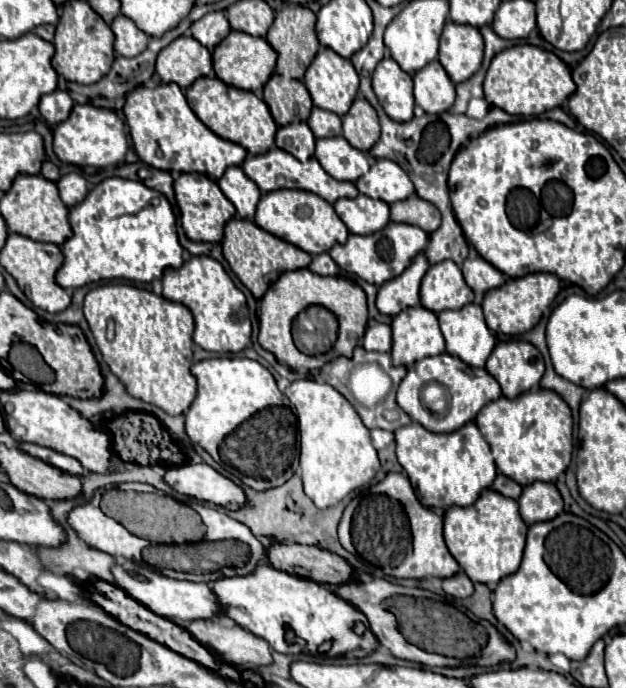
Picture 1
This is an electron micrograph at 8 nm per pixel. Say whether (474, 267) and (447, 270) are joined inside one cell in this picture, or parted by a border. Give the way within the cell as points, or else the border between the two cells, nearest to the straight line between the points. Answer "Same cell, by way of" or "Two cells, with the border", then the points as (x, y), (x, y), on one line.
Two cells, with the border (461, 268), (464, 279), (468, 284), (468, 287), (470, 287), (470, 289), (472, 289), (472, 291), (477, 296)

